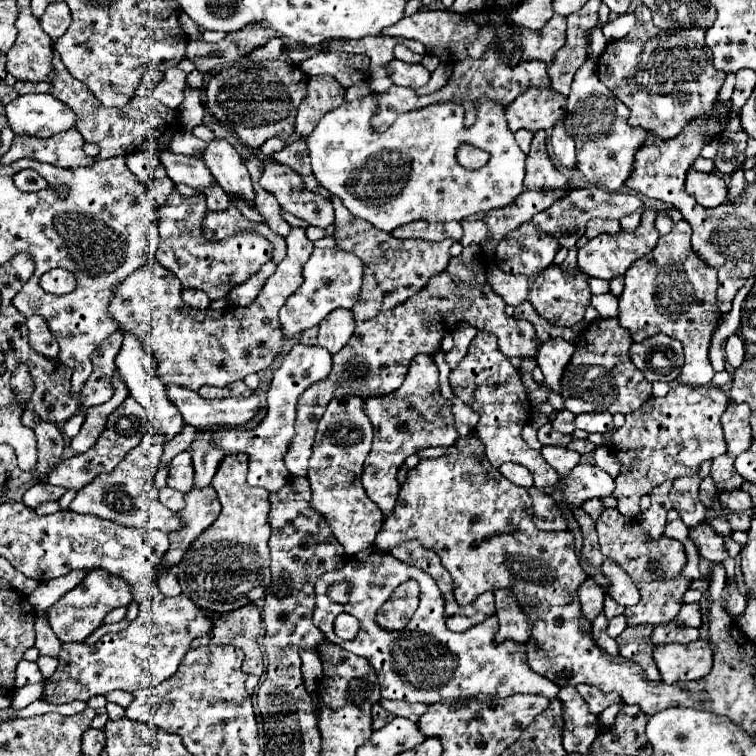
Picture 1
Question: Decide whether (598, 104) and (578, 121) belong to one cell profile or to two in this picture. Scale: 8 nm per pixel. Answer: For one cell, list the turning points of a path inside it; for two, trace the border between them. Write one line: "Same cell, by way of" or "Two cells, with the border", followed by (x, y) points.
Same cell, by way of (588, 113)

